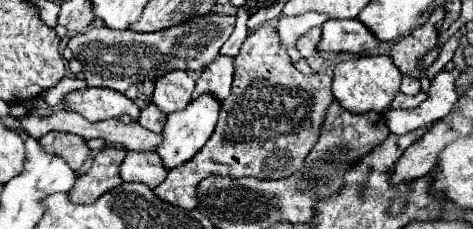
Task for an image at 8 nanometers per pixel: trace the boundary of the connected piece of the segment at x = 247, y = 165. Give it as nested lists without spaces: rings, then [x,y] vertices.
[[[261,25],[247,35],[235,57],[235,75],[231,97],[221,103],[219,123],[211,139],[187,163],[169,171],[167,179],[153,193],[181,209],[195,209],[195,189],[209,175],[283,179],[303,167],[303,161],[319,141],[323,117],[333,99],[331,77],[325,73],[299,73],[285,47],[279,41],[277,29]]]

